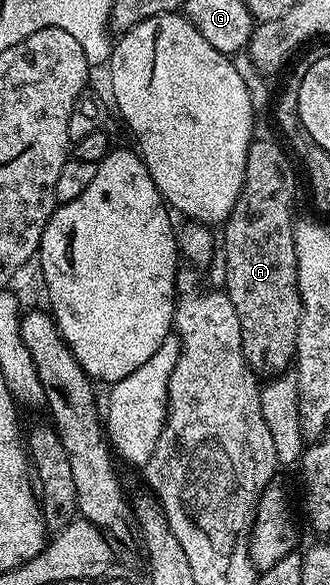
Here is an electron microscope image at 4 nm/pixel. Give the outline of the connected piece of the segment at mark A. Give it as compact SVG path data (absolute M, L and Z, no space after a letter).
M252 139L249 146L241 194L221 228L221 264L223 260L223 268L227 271L227 297L229 302L233 302L237 318L241 322L241 342L247 364L251 371L260 377L274 378L292 367L295 359L295 339L303 313L301 294L297 286L297 250L293 246L293 230L297 219L295 172L291 169L291 160L283 153L281 145L274 144L271 140L259 139Z

